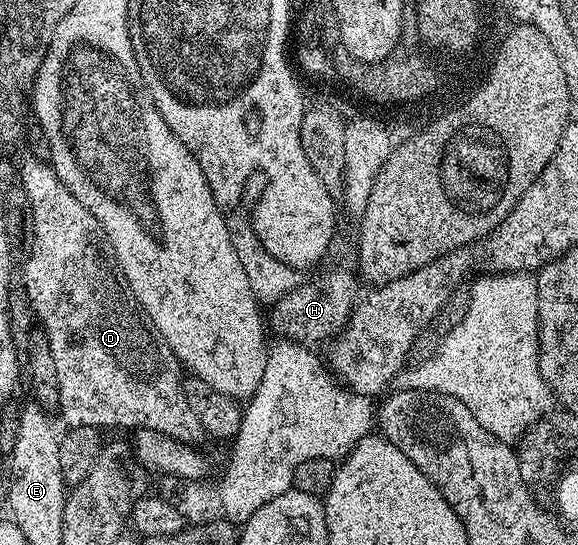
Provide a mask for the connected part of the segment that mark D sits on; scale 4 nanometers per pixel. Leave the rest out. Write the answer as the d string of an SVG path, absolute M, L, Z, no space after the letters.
M32 156L26 157L24 162L19 166L19 186L20 189L27 192L27 200L31 204L31 216L33 217L33 241L31 249L28 251L29 259L25 262L25 294L29 297L29 306L33 309L33 314L38 318L39 328L47 336L47 344L51 344L51 356L55 359L55 369L59 375L59 414L65 417L64 425L70 426L96 426L106 428L105 426L126 426L129 432L139 430L154 430L163 432L163 436L171 436L177 442L187 442L190 444L200 443L200 438L206 437L206 432L199 424L199 419L195 413L191 412L191 407L187 402L187 396L184 394L185 383L183 381L183 367L181 362L171 352L171 348L161 338L153 323L145 316L145 311L135 304L135 299L129 293L120 273L119 267L113 257L113 251L101 231L99 220L91 216L75 196L59 180L59 176L49 165L48 161Z

